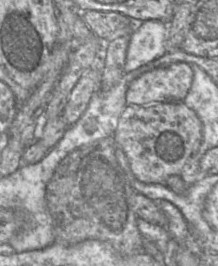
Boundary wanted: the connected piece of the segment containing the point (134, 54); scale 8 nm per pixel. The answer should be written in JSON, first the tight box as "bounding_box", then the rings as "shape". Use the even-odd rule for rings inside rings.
{"bounding_box":[124,20,168,73],"shape":[[[146,20],[137,23],[130,35],[124,73],[136,70],[166,54],[168,22]]]}

